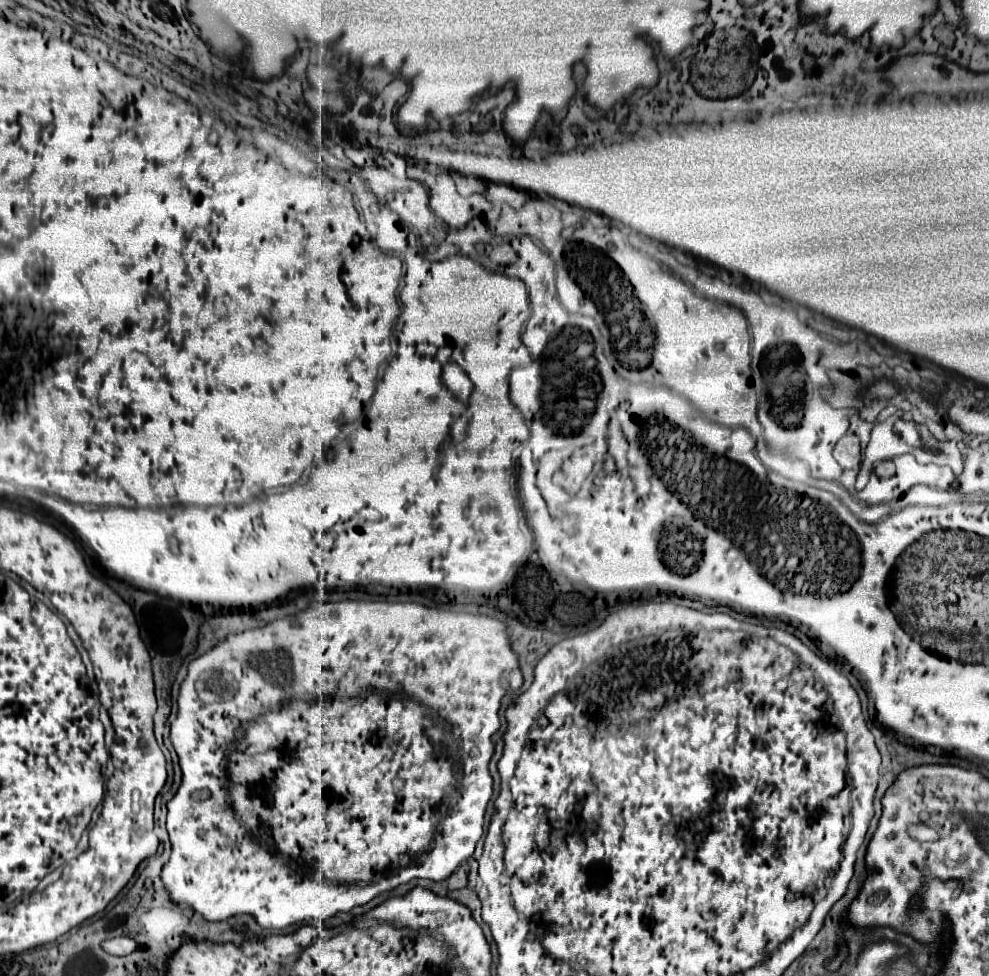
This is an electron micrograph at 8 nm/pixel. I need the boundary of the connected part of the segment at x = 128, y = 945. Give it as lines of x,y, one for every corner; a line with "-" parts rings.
113,938
113,940
105,940
103,942
103,948
109,952
109,954
115,954
115,956
125,956
125,954
131,954
133,950
137,950
137,942
131,940
131,938

